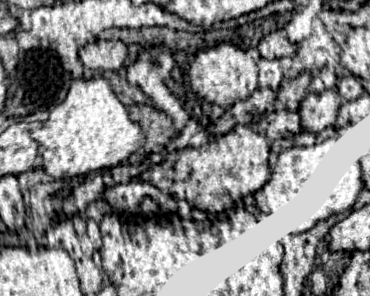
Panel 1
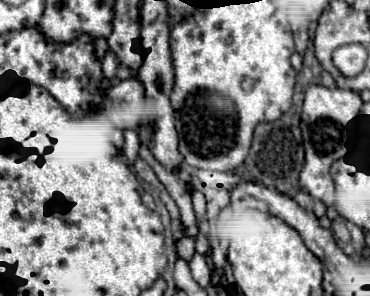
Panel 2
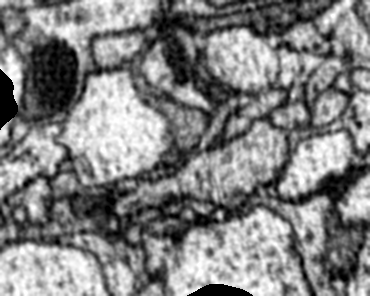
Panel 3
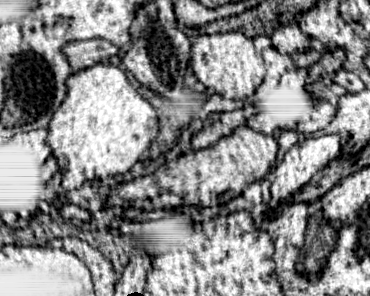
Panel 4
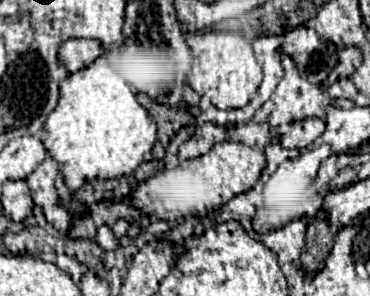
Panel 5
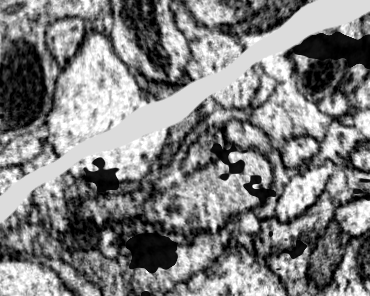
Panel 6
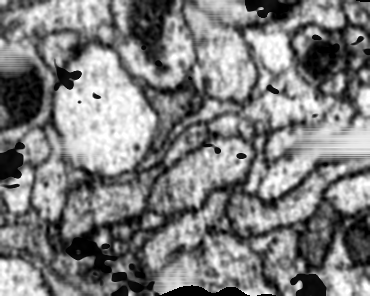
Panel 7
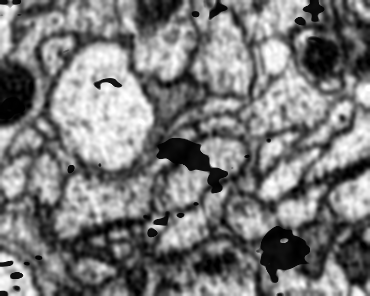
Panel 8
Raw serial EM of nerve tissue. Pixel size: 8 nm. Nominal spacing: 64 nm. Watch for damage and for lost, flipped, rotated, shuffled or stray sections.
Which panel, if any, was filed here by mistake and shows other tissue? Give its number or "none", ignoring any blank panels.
2

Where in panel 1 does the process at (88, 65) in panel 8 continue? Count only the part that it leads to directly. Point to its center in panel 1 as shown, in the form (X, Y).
(85, 136)

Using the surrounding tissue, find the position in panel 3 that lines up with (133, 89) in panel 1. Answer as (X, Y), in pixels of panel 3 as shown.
(152, 86)

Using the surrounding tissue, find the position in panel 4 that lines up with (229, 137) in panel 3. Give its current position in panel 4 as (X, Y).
(217, 142)

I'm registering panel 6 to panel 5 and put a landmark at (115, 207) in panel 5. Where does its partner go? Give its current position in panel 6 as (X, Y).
(117, 214)

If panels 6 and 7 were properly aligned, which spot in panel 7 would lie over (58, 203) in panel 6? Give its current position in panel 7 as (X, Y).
(59, 205)

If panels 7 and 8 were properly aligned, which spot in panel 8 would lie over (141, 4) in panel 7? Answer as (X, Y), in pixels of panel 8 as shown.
(147, 4)

